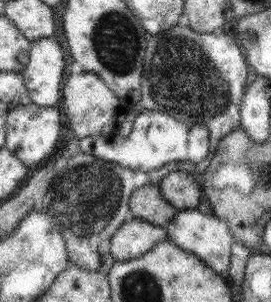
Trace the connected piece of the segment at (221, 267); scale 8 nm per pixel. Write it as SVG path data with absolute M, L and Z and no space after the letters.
M183 209L176 212L169 224L166 224L165 230L168 241L198 256L223 278L227 275L231 266L231 248L235 241L226 221L211 213Z

